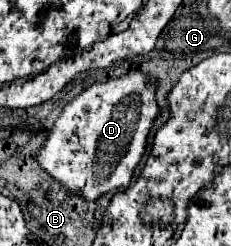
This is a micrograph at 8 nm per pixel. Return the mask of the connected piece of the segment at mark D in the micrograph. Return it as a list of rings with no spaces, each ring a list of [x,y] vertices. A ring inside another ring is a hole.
[[[135,68],[125,76],[91,84],[63,108],[35,160],[67,194],[81,194],[89,202],[105,192],[129,188],[153,120],[159,116],[155,92],[157,80]]]

